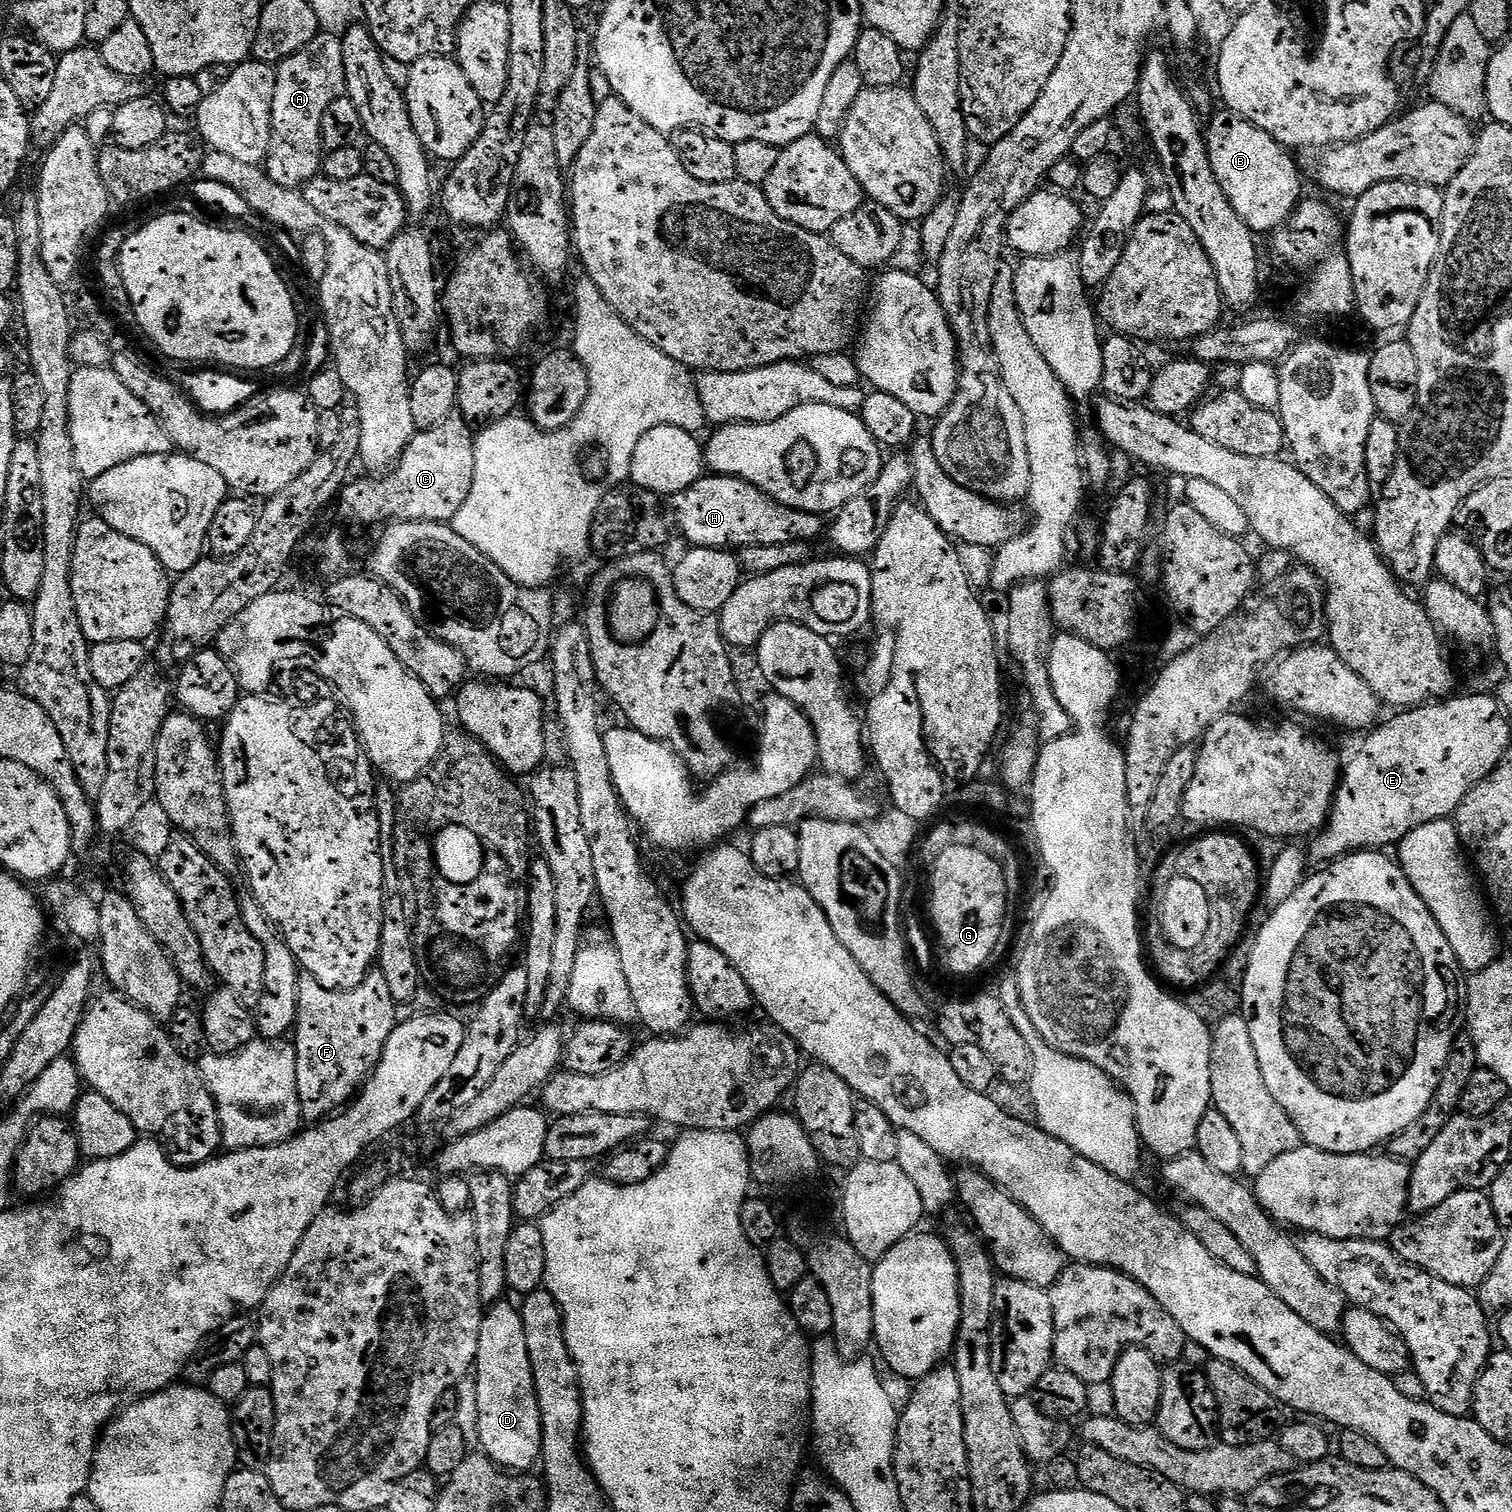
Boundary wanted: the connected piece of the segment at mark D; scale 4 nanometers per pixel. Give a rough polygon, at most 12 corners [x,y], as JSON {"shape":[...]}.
{"shape":[[519,1311],[483,1313],[479,1451],[508,1474],[537,1467],[544,1431]]}

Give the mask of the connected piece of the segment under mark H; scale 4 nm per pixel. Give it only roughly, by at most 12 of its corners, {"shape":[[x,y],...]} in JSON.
{"shape":[[735,476],[670,498],[693,548],[809,542],[825,521]]}

